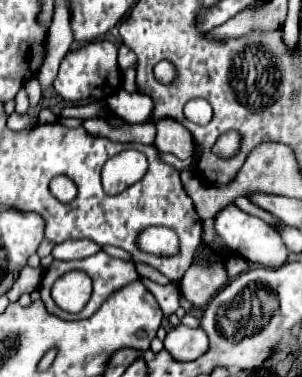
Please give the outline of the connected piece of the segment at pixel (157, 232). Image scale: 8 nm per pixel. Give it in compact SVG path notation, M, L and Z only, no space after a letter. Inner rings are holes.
M147 227L139 239L137 239L139 249L149 251L149 253L159 253L159 255L173 255L177 253L177 235L175 231L167 227Z

